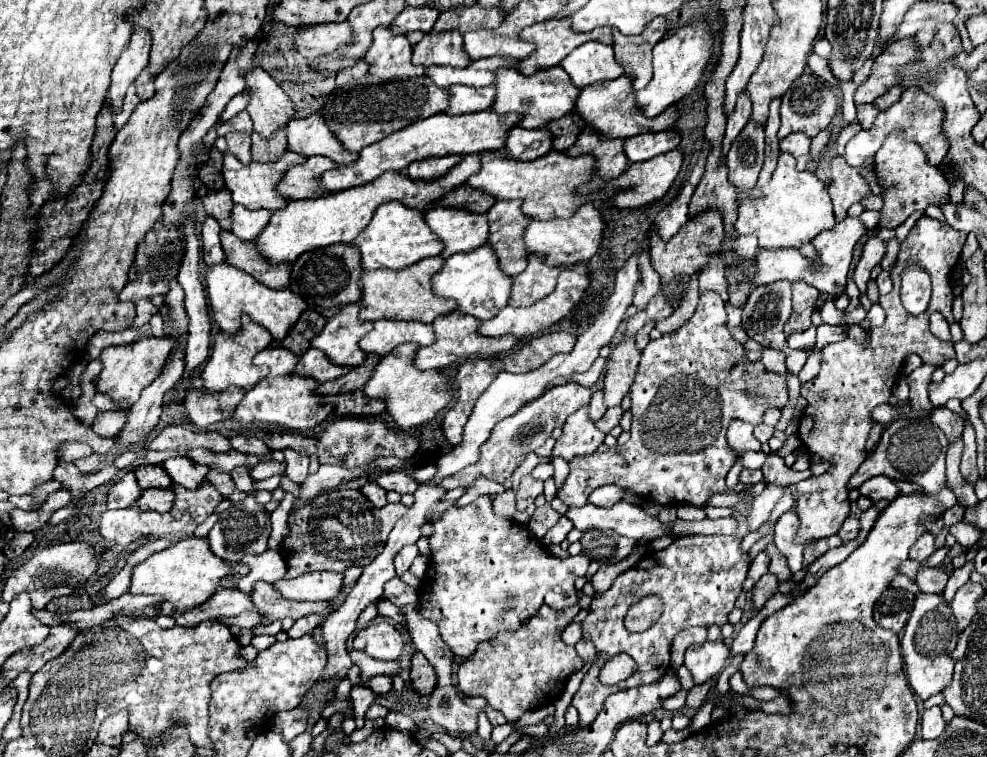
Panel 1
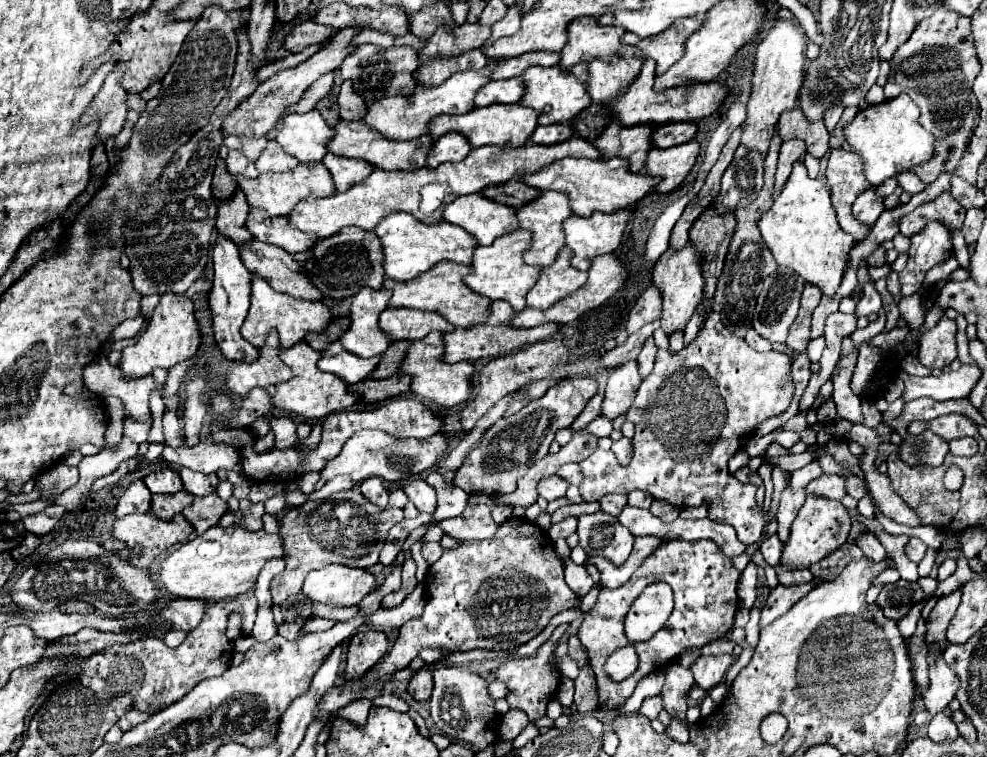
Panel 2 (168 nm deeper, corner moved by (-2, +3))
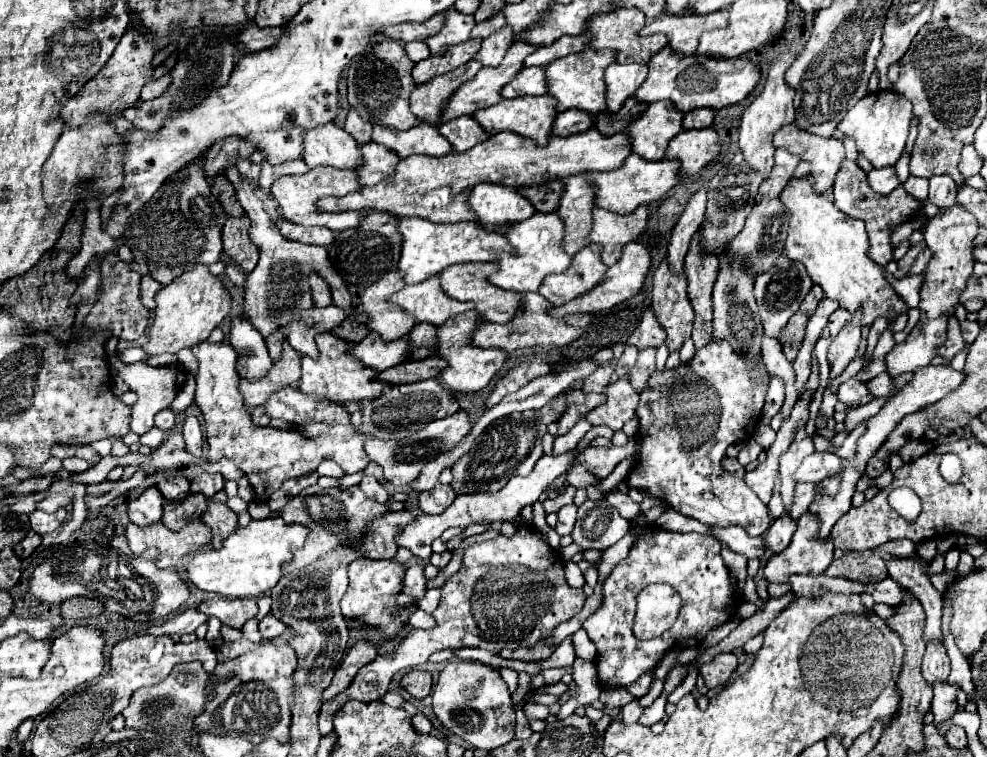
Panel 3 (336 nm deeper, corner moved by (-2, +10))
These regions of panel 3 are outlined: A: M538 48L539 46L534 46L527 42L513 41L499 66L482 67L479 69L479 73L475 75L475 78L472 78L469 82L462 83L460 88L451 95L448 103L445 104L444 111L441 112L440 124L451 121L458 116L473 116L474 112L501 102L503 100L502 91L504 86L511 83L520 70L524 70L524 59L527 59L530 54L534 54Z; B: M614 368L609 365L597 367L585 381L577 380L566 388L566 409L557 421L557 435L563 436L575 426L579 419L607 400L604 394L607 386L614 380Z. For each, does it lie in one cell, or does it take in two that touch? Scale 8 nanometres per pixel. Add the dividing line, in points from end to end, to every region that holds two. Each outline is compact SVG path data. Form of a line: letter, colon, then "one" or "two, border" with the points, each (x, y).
A: one
B: two, border (584, 381), (582, 384), (584, 392), (603, 392)

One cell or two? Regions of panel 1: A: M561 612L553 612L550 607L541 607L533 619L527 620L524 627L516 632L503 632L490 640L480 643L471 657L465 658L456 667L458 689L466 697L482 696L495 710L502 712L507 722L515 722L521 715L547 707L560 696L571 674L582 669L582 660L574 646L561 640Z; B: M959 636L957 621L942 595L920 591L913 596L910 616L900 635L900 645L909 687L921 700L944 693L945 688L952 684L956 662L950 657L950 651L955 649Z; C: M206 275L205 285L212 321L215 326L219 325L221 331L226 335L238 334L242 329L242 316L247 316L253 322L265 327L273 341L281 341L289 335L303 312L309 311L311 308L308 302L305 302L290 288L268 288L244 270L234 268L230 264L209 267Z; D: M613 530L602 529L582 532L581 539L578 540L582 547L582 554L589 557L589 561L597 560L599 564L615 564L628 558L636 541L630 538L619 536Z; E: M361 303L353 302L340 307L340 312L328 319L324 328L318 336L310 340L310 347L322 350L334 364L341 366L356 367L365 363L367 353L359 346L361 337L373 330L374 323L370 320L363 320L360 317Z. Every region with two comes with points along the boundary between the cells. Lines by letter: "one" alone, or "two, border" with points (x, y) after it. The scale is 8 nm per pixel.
A: one
B: one
C: one
D: one
E: one

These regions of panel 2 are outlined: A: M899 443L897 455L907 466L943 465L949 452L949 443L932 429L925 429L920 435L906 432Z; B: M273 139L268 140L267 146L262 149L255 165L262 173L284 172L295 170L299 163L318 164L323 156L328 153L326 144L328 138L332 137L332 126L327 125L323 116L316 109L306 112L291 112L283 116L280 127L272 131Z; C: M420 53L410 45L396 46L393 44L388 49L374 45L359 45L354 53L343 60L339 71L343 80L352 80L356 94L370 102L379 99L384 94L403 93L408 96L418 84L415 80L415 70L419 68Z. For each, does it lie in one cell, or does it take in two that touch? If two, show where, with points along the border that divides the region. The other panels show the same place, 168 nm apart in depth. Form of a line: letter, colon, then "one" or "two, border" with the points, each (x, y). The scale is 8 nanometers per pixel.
A: one
B: two, border (273, 138), (286, 151), (300, 162)
C: one

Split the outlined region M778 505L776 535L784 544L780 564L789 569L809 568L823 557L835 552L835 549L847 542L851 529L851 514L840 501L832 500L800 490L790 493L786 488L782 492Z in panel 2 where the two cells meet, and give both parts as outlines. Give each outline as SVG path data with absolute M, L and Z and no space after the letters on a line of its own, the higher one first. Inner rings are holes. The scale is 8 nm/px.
M786 488L782 492L781 501L778 505L777 521L778 531L776 535L783 544L789 539L791 524L797 517L806 496L806 490L800 490L797 493L790 493Z
M806 493L804 503L791 524L789 539L784 544L780 564L789 569L809 568L847 542L851 529L851 514L840 501Z

